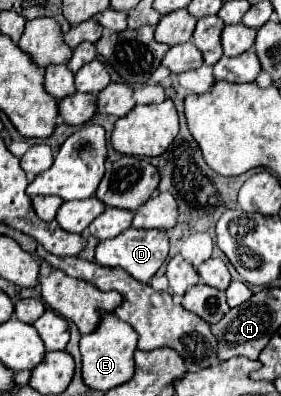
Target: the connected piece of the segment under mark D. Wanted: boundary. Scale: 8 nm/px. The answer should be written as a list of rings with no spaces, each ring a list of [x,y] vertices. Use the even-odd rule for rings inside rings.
[[[128,228],[126,232],[122,232],[122,236],[116,236],[112,240],[102,240],[96,248],[96,262],[100,266],[124,268],[130,276],[134,276],[138,282],[144,282],[144,284],[148,284],[150,278],[158,272],[166,256],[168,256],[168,236],[162,230]]]

